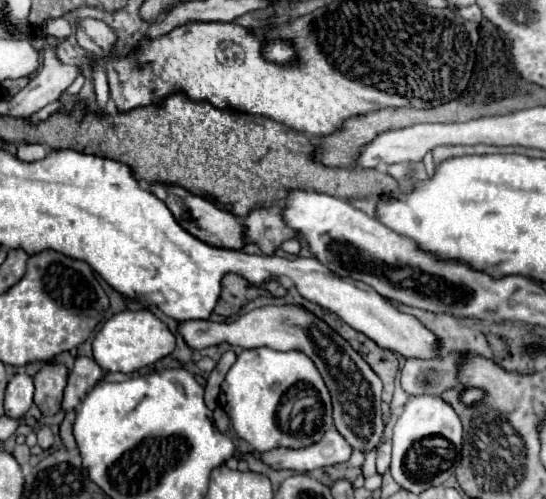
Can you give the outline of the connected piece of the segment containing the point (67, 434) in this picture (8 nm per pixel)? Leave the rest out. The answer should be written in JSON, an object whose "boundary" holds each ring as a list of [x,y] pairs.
{"boundary":[[[69,410],[65,412],[65,418],[59,426],[59,436],[61,436],[61,442],[65,444],[67,450],[75,448],[75,438],[73,438],[73,422],[75,422],[75,410]]]}

